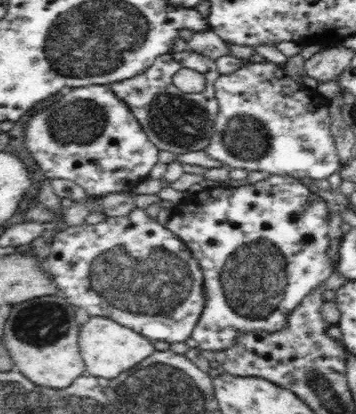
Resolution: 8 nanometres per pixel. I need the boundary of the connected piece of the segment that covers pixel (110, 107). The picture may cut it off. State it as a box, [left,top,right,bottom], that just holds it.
[24,85,160,197]

